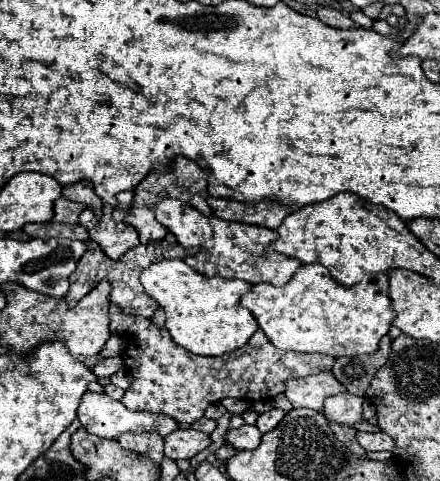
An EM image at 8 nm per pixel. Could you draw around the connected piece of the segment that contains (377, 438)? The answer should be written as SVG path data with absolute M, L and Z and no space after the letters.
M358 432L356 440L364 450L378 452L378 450L394 450L394 440L386 432Z

